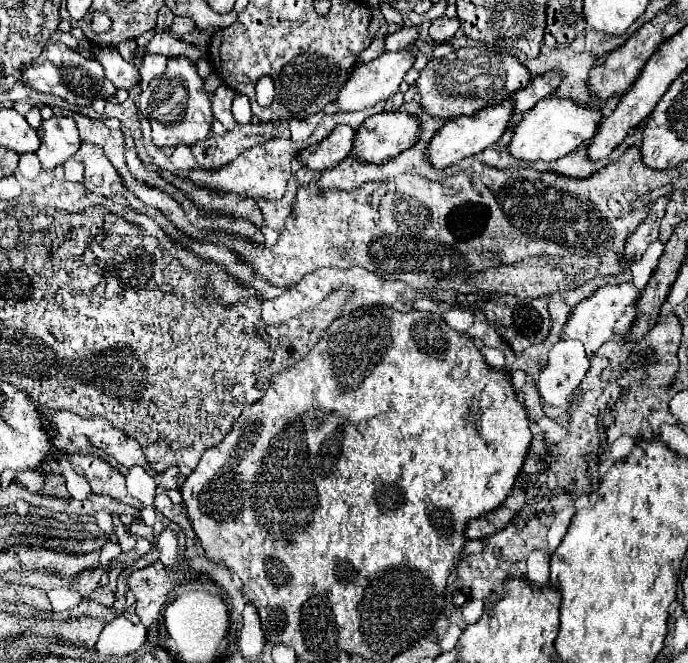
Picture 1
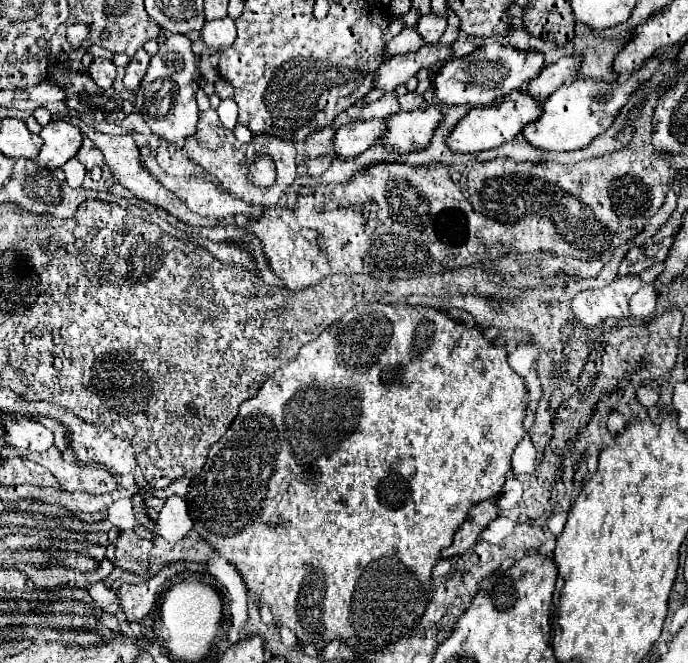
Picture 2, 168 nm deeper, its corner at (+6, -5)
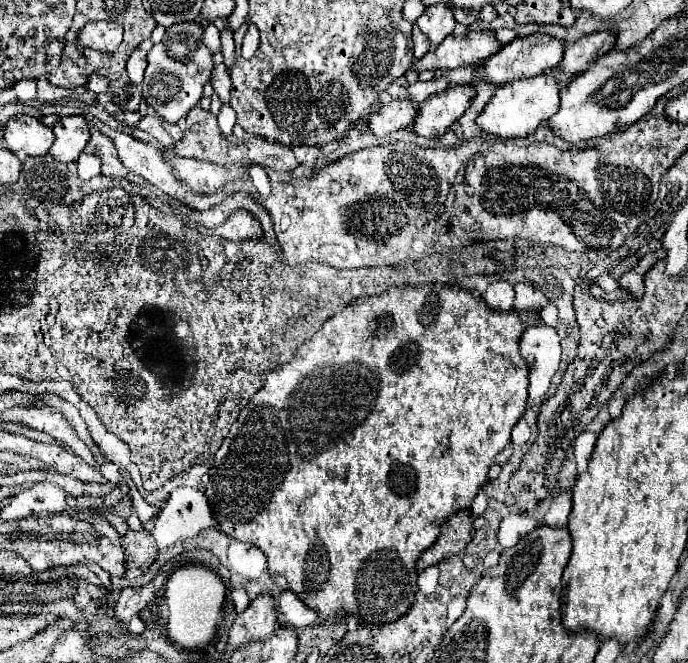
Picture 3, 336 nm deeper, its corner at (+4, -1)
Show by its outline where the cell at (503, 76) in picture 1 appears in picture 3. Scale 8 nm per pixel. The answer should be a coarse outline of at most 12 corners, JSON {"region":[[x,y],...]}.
{"region":[[537,32],[503,46],[481,66],[487,82],[557,68],[565,42]]}

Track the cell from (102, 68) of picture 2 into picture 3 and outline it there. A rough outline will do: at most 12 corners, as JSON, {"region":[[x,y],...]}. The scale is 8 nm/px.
{"region":[[91,74],[89,88],[95,94],[105,92],[109,80],[101,74]]}

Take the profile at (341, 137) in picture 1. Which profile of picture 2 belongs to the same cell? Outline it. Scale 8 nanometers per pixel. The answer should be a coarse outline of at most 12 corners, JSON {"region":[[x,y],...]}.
{"region":[[385,120],[351,122],[333,138],[333,156],[353,160],[379,140]]}

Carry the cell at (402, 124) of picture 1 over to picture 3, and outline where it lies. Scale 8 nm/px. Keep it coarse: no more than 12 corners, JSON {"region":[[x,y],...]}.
{"region":[[459,84],[421,104],[415,134],[443,136],[477,90]]}

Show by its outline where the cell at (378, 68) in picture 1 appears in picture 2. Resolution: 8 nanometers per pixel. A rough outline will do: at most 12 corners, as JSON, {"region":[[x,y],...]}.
{"region":[[433,44],[385,60],[373,88],[393,92],[421,68],[449,60],[449,46]]}

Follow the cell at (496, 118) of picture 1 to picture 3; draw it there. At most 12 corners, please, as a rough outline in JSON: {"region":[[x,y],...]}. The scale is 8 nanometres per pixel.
{"region":[[539,74],[499,86],[479,128],[529,136],[559,110],[559,80]]}

